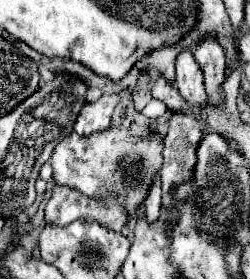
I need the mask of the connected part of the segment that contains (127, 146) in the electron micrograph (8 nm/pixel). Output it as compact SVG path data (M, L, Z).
M109 127L89 137L79 137L73 131L69 137L59 141L51 155L53 179L59 185L79 189L87 197L109 197L109 193L117 193L121 205L125 205L127 213L133 215L133 211L143 203L153 175L161 169L161 143L159 135L141 141L121 127Z

